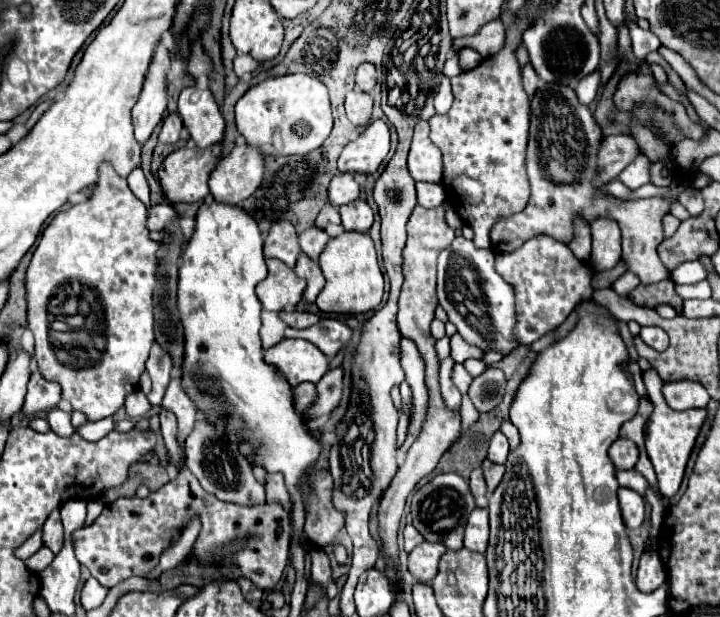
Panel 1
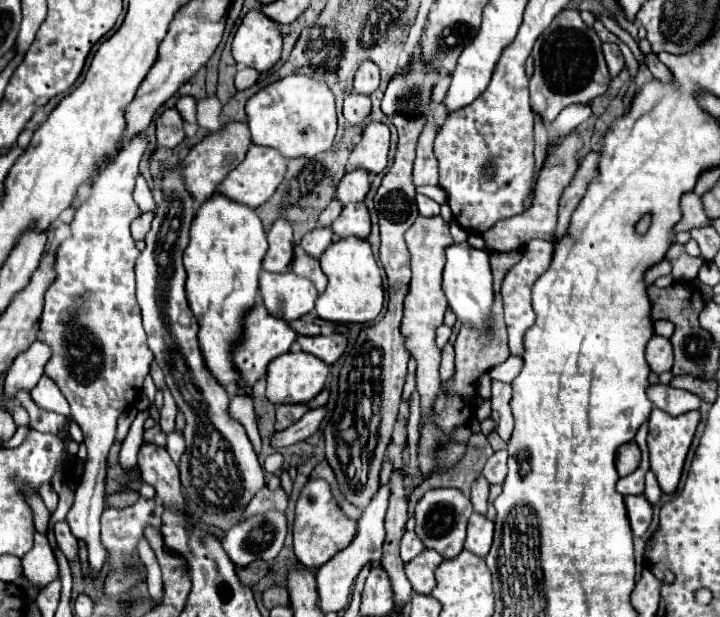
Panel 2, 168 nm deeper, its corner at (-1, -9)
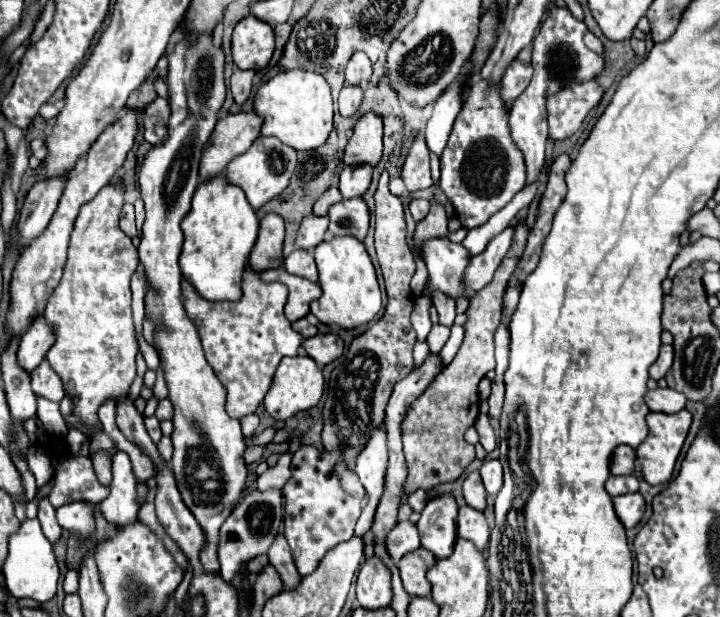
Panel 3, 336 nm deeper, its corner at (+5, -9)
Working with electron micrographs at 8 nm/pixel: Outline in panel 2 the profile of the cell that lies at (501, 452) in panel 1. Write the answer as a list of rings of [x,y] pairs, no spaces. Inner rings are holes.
[[[497,451],[495,455],[489,457],[489,461],[485,463],[483,475],[489,483],[503,483],[505,475],[507,475],[507,451]]]

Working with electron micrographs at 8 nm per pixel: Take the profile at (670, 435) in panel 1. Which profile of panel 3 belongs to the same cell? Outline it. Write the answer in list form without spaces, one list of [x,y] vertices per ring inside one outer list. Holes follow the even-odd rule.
[[[687,409],[667,415],[667,413],[649,413],[647,415],[647,425],[649,425],[649,435],[641,441],[637,447],[637,459],[641,463],[641,475],[649,485],[663,485],[671,479],[675,461],[683,449],[685,437],[691,427],[691,413]]]

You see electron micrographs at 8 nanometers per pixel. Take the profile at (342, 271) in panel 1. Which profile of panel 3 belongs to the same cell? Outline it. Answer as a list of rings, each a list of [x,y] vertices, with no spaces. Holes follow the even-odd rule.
[[[347,235],[333,237],[315,247],[315,263],[319,269],[319,285],[323,295],[311,303],[311,313],[325,325],[339,325],[353,329],[369,323],[381,309],[381,289],[377,283],[375,267],[365,251],[365,245]]]

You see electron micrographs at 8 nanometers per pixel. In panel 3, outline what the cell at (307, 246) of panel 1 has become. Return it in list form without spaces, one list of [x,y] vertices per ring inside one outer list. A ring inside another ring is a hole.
[[[317,215],[305,217],[297,231],[297,247],[313,251],[323,241],[327,225],[329,225],[327,217],[317,217]]]

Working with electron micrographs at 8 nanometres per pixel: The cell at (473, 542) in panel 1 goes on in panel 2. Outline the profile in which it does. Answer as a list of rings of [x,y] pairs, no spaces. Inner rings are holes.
[[[473,513],[467,525],[465,549],[475,553],[477,557],[485,557],[491,549],[491,541],[493,541],[493,521],[487,519],[485,515]]]

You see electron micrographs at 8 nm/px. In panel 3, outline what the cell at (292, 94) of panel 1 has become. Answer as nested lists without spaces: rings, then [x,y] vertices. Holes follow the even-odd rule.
[[[281,71],[259,87],[255,95],[255,113],[265,119],[261,135],[275,135],[297,151],[317,149],[327,141],[333,129],[333,103],[329,83],[315,71]]]

